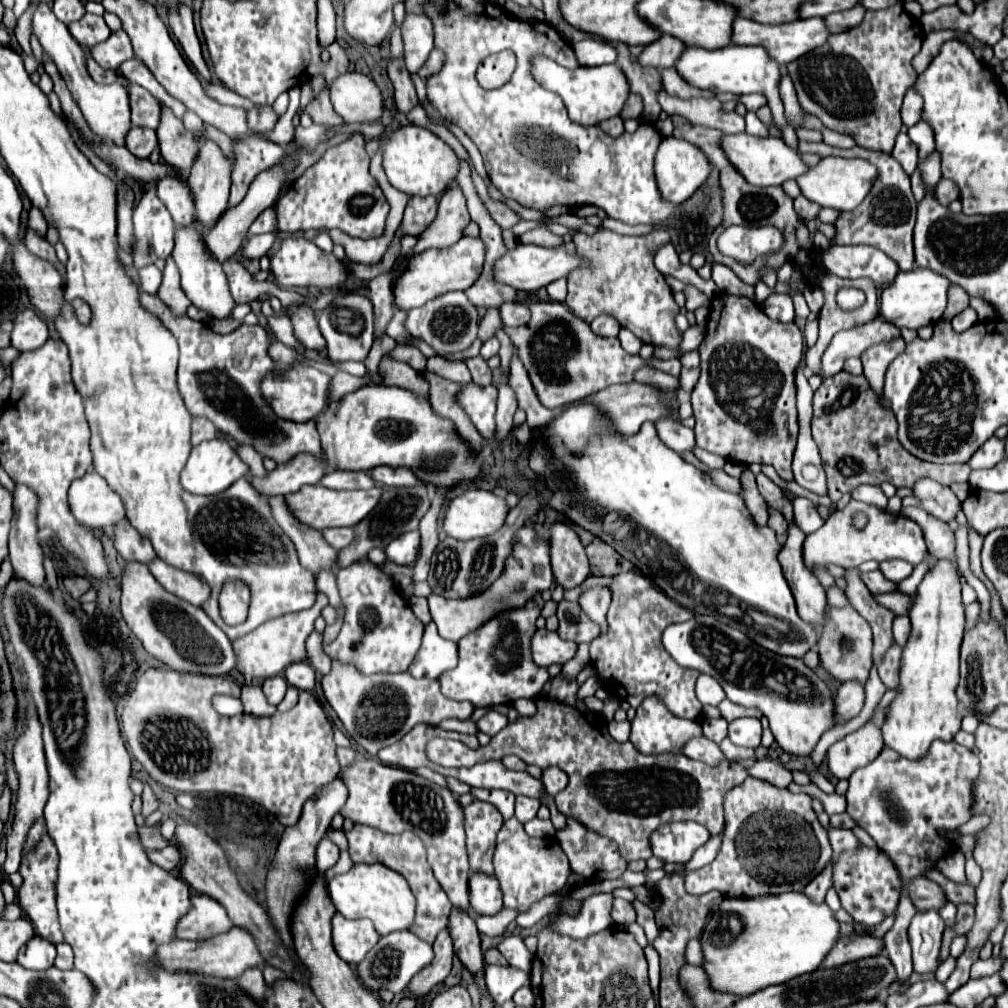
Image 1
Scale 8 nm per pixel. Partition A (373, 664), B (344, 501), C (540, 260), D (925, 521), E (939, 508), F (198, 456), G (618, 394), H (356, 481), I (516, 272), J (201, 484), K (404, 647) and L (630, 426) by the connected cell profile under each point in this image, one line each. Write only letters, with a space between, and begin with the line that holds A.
A K
B
C I
D
E
F J
G L
H

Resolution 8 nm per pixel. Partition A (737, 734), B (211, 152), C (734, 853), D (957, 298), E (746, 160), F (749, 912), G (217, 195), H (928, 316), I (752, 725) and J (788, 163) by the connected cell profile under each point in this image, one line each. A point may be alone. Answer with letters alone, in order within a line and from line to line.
A I
B G
C
D
E J
F
H

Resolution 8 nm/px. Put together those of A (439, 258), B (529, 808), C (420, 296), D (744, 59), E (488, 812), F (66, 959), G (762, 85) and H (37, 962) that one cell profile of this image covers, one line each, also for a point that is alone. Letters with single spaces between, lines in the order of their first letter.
A C
B
D G
E
F
H

